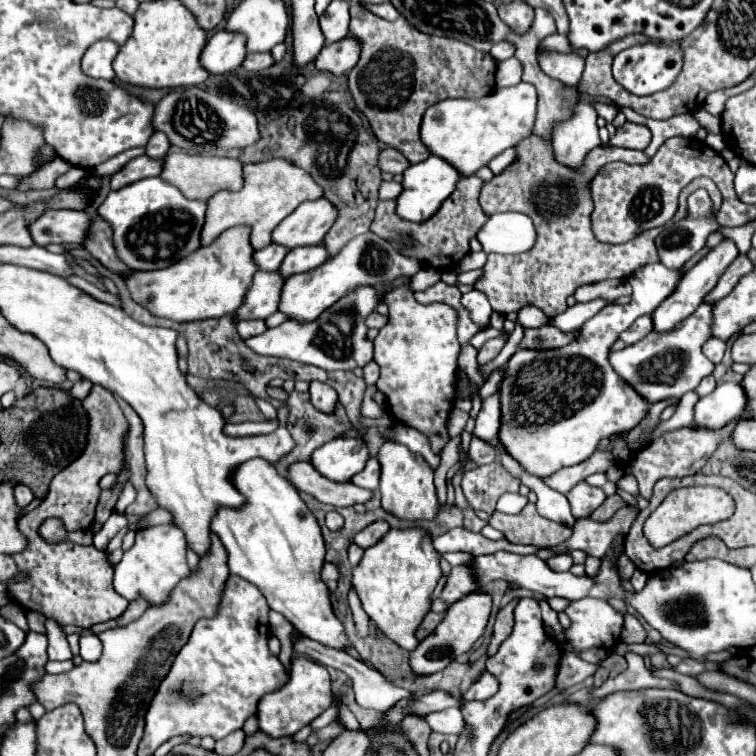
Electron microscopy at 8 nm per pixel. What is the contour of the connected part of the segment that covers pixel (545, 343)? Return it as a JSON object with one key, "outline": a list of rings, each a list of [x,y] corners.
{"outline":[[[545,324],[541,328],[525,328],[525,336],[519,342],[519,348],[539,348],[539,350],[547,350],[547,348],[559,348],[569,344],[575,338],[577,332],[561,332],[551,324]]]}

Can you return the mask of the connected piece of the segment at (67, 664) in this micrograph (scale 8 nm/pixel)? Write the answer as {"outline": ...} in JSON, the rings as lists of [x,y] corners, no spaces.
{"outline":[[[66,660],[61,662],[48,661],[45,665],[45,671],[49,674],[60,674],[71,670],[73,666],[74,664],[72,660]]]}

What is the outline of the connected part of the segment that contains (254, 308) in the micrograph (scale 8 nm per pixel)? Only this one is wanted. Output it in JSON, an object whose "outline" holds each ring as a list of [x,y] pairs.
{"outline":[[[257,272],[245,294],[243,304],[235,310],[235,320],[265,320],[277,312],[283,280],[277,272]]]}

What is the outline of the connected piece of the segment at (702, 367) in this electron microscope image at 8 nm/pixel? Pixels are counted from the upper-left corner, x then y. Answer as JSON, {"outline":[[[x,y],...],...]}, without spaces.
{"outline":[[[701,304],[687,320],[667,334],[649,332],[633,346],[625,346],[619,352],[609,354],[613,370],[635,388],[635,392],[647,402],[655,404],[667,398],[681,398],[685,392],[695,390],[699,382],[713,372],[713,364],[703,356],[701,346],[711,338],[711,306]]]}

